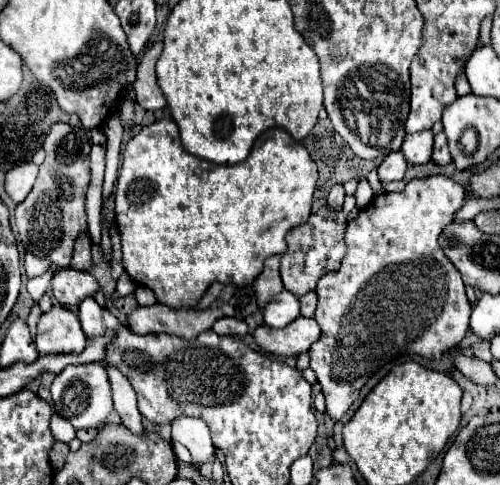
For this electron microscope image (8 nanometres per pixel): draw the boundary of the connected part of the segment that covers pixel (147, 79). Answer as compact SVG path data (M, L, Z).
M162 41L152 43L142 53L142 59L138 63L138 75L134 81L138 105L148 109L148 111L156 111L156 109L162 109L166 105L166 97L164 97L162 89L158 87L158 79L156 79L156 71L154 71L160 53L162 53Z

